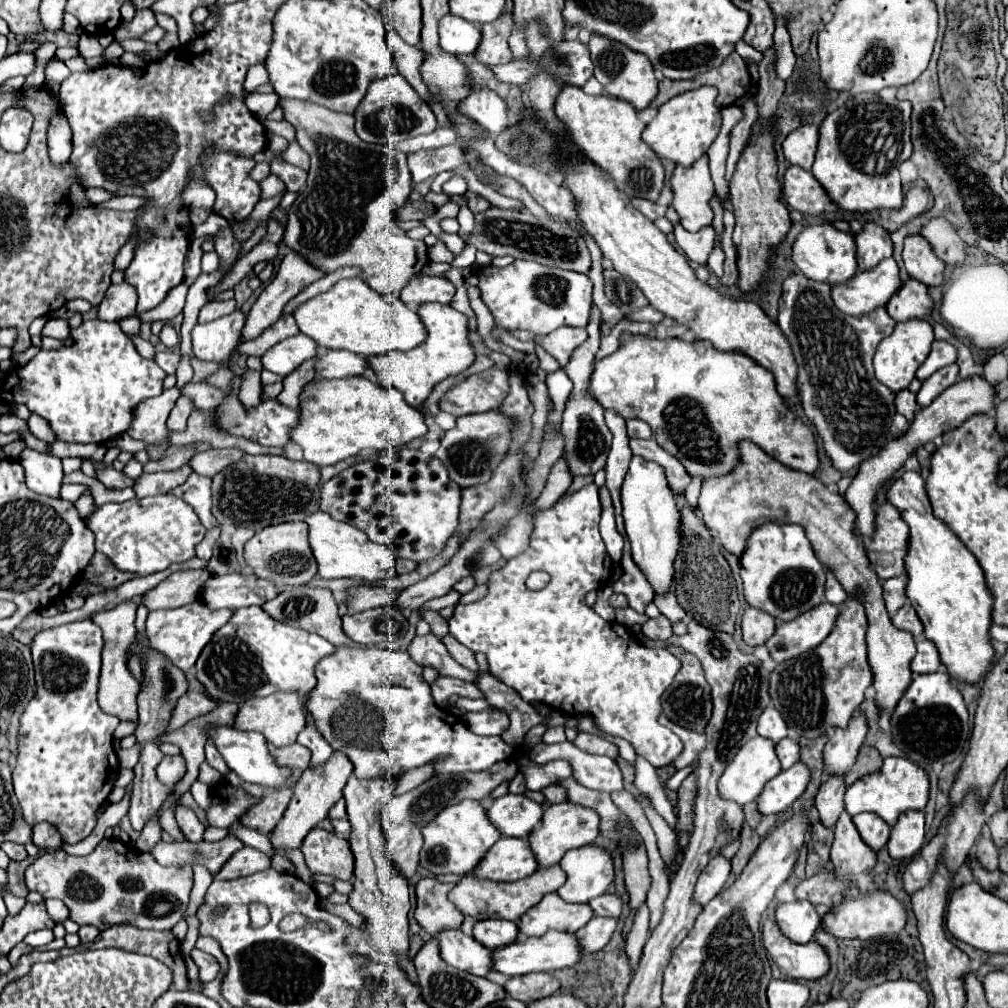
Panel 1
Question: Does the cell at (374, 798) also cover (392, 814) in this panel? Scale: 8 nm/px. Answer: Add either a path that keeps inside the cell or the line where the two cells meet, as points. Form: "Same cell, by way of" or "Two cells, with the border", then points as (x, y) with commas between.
Two cells, with the border (393, 796), (388, 804), (384, 806), (381, 813), (385, 853), (393, 869), (396, 869), (397, 873), (400, 873), (408, 881)

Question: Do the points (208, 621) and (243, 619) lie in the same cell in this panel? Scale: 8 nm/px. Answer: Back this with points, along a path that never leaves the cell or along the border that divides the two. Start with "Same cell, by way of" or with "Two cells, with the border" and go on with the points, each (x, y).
Two cells, with the border (194, 670), (195, 663), (200, 657), (204, 646), (207, 646), (208, 642), (211, 642), (212, 636), (230, 621), (234, 611)

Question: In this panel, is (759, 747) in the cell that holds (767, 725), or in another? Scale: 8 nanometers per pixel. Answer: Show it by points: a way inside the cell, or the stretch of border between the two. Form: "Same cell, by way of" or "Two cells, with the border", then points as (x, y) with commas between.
Two cells, with the border (759, 735), (764, 738), (769, 738), (770, 740), (772, 740), (772, 742), (775, 743)

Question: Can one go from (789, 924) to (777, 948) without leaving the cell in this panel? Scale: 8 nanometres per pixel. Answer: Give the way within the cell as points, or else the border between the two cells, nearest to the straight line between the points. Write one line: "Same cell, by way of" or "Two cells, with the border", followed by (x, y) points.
Two cells, with the border (771, 913), (775, 915), (777, 925), (780, 927), (782, 934), (787, 936), (792, 942), (807, 944), (812, 941)

